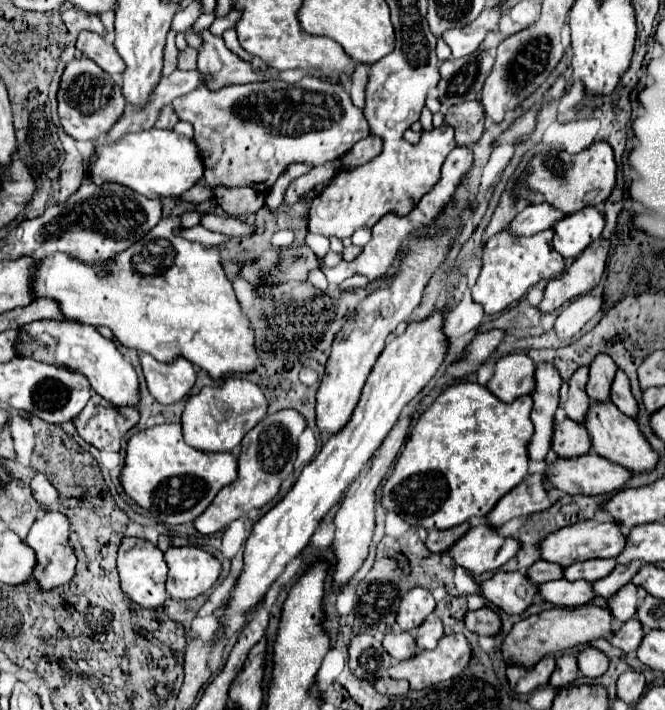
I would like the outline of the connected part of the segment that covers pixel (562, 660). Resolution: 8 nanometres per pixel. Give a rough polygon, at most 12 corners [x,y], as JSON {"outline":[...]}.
{"outline":[[565,652],[557,658],[549,684],[565,688],[577,678],[577,656]]}

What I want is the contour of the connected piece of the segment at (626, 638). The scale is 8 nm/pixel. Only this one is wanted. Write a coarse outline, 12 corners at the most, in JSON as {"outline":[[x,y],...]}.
{"outline":[[637,618],[613,632],[611,646],[635,652],[645,636]]}

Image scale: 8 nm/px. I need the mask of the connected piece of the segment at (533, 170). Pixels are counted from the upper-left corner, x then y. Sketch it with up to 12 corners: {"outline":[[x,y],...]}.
{"outline":[[613,148],[545,150],[523,180],[533,204],[599,206],[617,182]]}

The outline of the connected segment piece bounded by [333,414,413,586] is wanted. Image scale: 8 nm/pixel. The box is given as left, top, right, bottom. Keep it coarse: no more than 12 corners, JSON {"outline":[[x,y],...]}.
{"outline":[[403,416],[345,492],[335,516],[335,584],[361,568],[377,490],[399,454]]}

